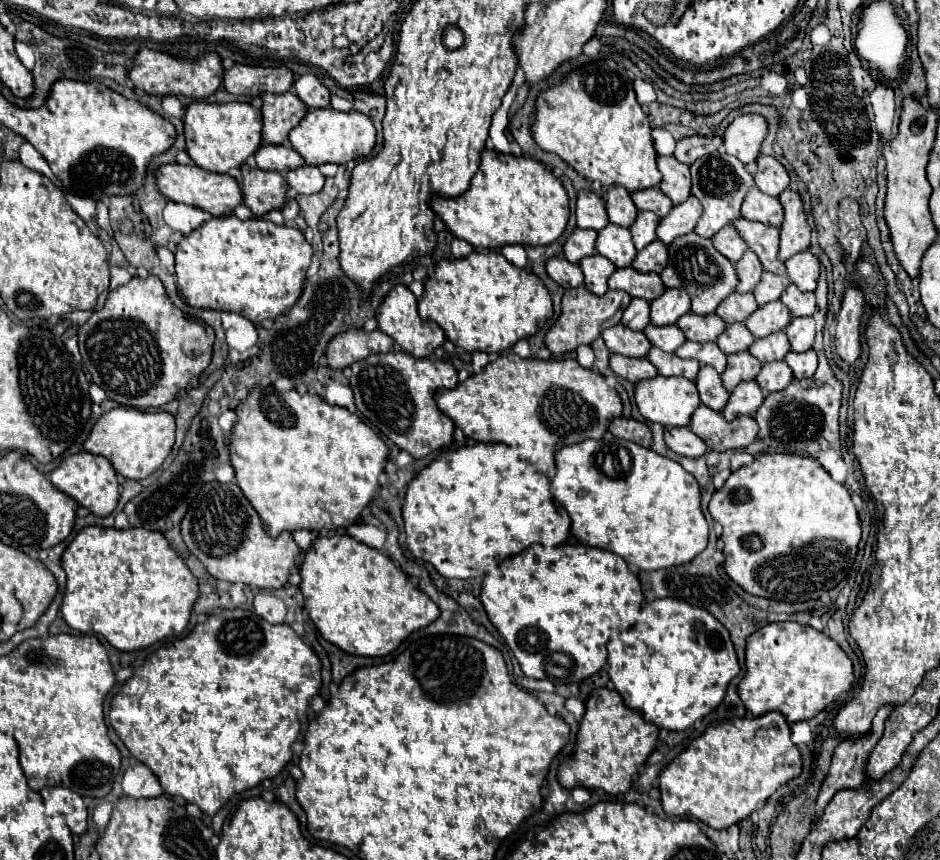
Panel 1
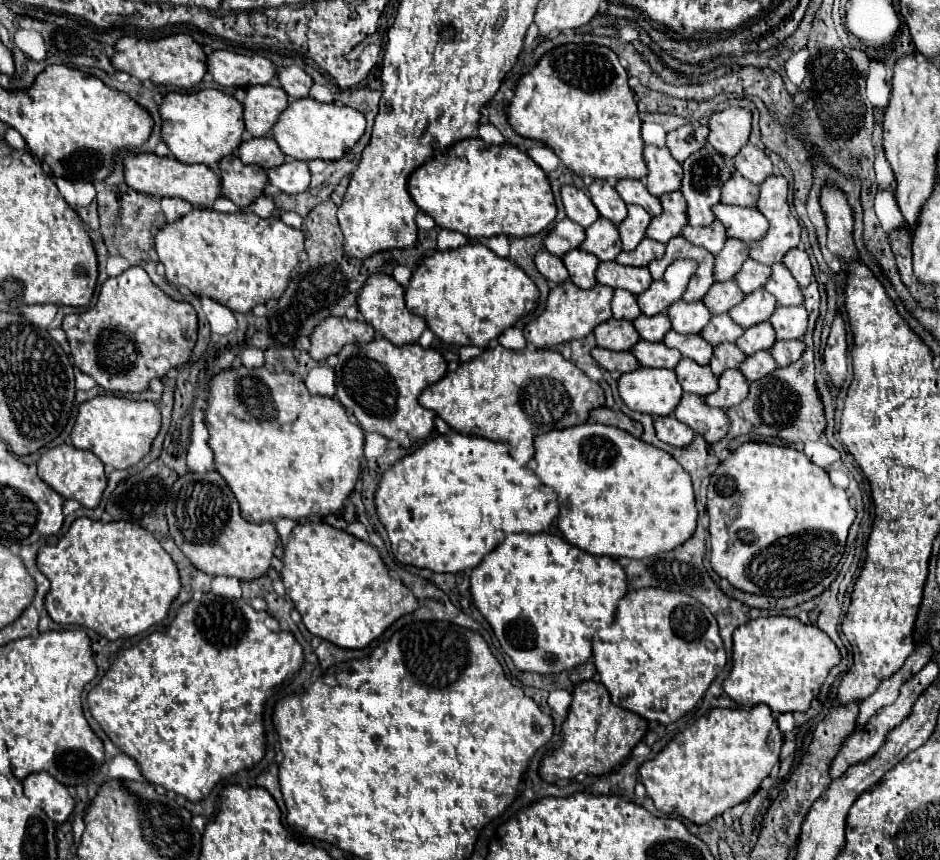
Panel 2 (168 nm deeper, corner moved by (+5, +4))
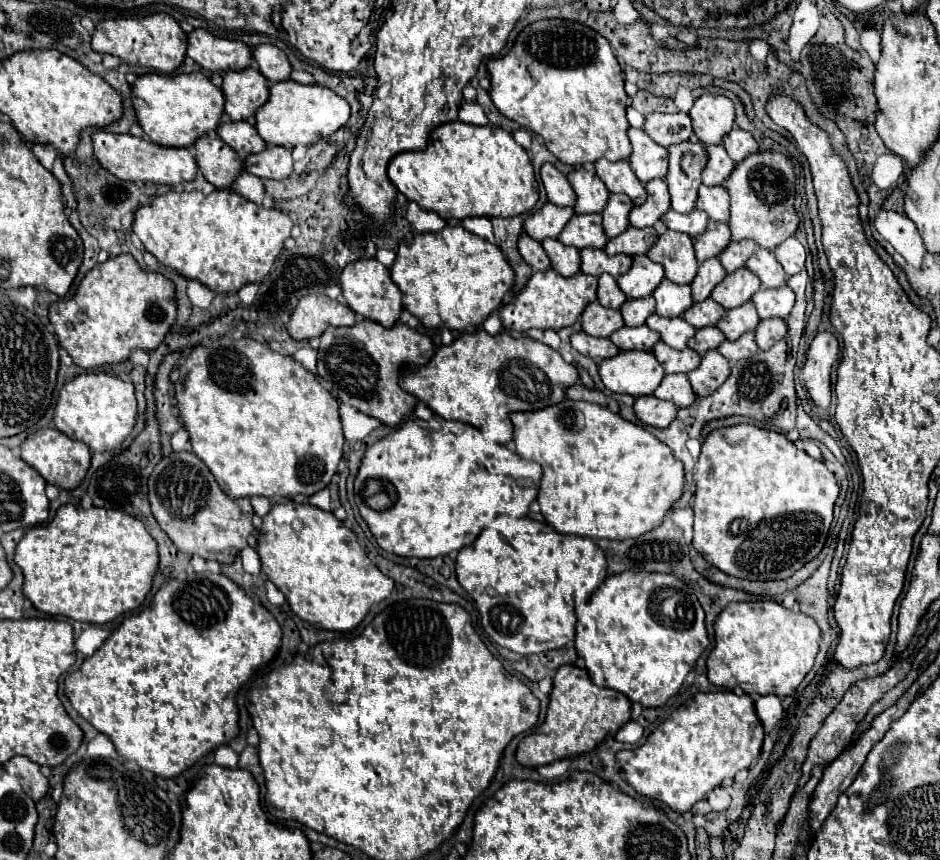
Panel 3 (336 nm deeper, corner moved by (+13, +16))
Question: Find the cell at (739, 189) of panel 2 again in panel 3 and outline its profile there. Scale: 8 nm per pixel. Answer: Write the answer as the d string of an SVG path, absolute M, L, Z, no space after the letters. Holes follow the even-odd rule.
M706 146L708 152L708 164L702 170L702 184L706 186L716 186L722 184L726 180L726 176L730 176L730 172L734 170L734 162L730 160L730 156L726 154L726 150L722 146Z

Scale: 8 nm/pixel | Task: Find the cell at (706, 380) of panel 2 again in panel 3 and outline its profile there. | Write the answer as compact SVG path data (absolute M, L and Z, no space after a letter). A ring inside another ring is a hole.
M658 342L652 348L652 354L656 356L656 360L662 364L664 372L668 372L668 374L672 374L672 372L688 374L690 370L698 368L698 364L700 364L700 356L694 350L690 350L690 348L674 350L664 342Z

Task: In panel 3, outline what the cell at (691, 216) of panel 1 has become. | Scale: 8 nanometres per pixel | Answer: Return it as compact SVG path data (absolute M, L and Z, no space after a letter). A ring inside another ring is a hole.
M654 178L646 182L646 192L648 192L646 202L640 206L634 206L628 216L630 224L636 228L654 226L660 220L660 216L670 210L670 196L668 196L668 188L664 180Z

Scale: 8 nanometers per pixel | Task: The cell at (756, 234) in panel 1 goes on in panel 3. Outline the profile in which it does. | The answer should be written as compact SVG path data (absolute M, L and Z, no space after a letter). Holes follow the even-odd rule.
M700 186L696 208L704 210L714 222L728 222L730 218L730 198L722 186Z

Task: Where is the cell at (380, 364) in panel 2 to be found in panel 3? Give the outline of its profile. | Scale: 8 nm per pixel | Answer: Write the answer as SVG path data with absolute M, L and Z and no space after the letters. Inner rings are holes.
M362 320L348 328L326 328L326 332L320 336L318 346L318 374L332 382L332 392L338 396L340 402L358 408L360 412L378 418L380 422L388 426L398 426L408 414L412 414L416 398L404 392L398 386L398 378L404 364L426 364L434 356L434 348L428 336L420 334L418 330L408 328L402 322L396 322L392 328L384 328L378 322Z

